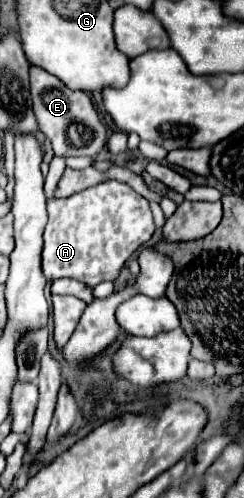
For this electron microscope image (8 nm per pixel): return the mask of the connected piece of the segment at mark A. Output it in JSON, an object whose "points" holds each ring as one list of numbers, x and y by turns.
{"points":[[115,179,101,181,65,199,47,199,47,213,49,213,49,221,43,233,43,275,47,281,69,277,89,287,95,287,101,281,113,281,123,269,125,261,141,245,145,245,155,231,149,201,139,193,135,193,127,183]]}

